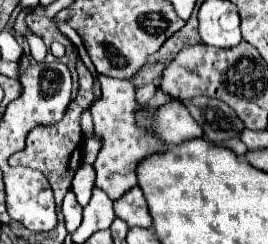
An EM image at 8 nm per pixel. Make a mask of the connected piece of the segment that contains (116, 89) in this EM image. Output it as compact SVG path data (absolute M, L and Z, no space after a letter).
M99 76L101 80L101 98L91 106L93 122L95 122L95 136L101 140L101 150L97 154L97 160L93 164L97 172L95 186L103 192L109 192L111 200L117 200L123 192L133 188L137 184L135 168L137 164L159 150L159 142L151 132L137 130L133 112L139 108L135 100L135 88L127 80L115 80L109 76Z

